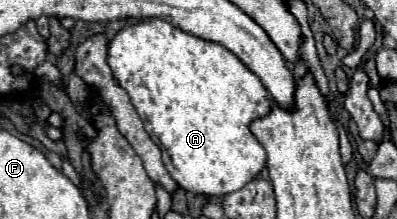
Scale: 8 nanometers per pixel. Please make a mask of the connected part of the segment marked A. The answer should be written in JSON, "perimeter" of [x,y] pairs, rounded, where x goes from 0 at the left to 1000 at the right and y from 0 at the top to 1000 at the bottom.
{"perimeter":[[[363,87],[317,114],[272,205],[282,352],[317,406],[363,589],[403,662],[408,735],[433,817],[479,881],[564,900],[635,826],[670,744],[670,689],[630,598],[630,562],[680,507],[680,434],[660,370],[569,215],[479,160],[413,87]]]}

